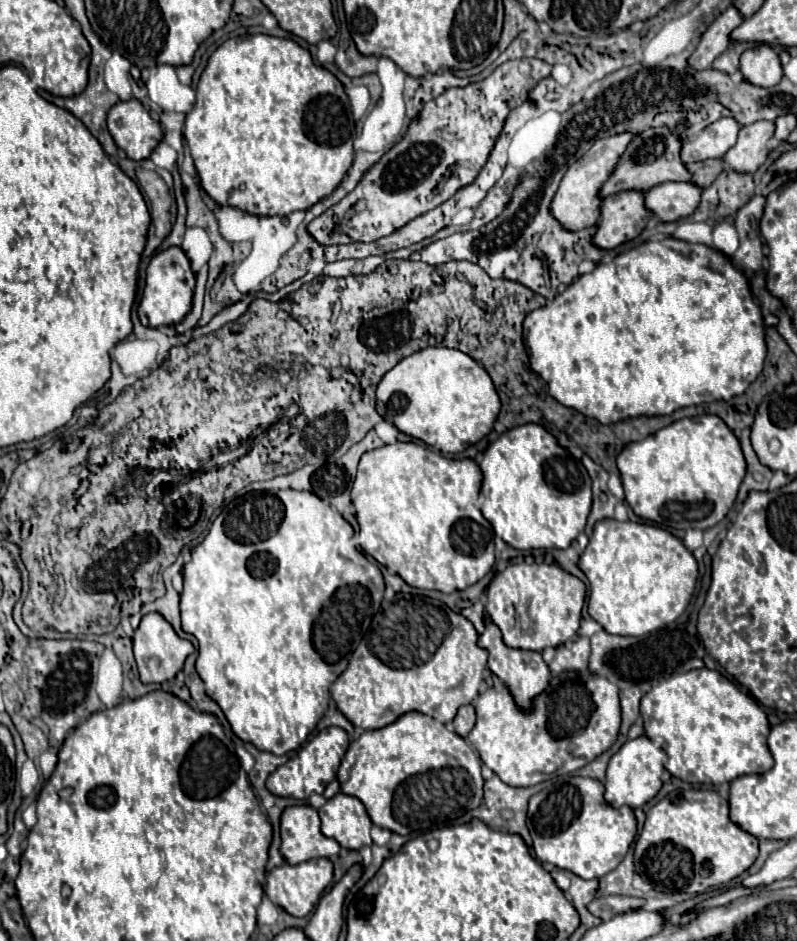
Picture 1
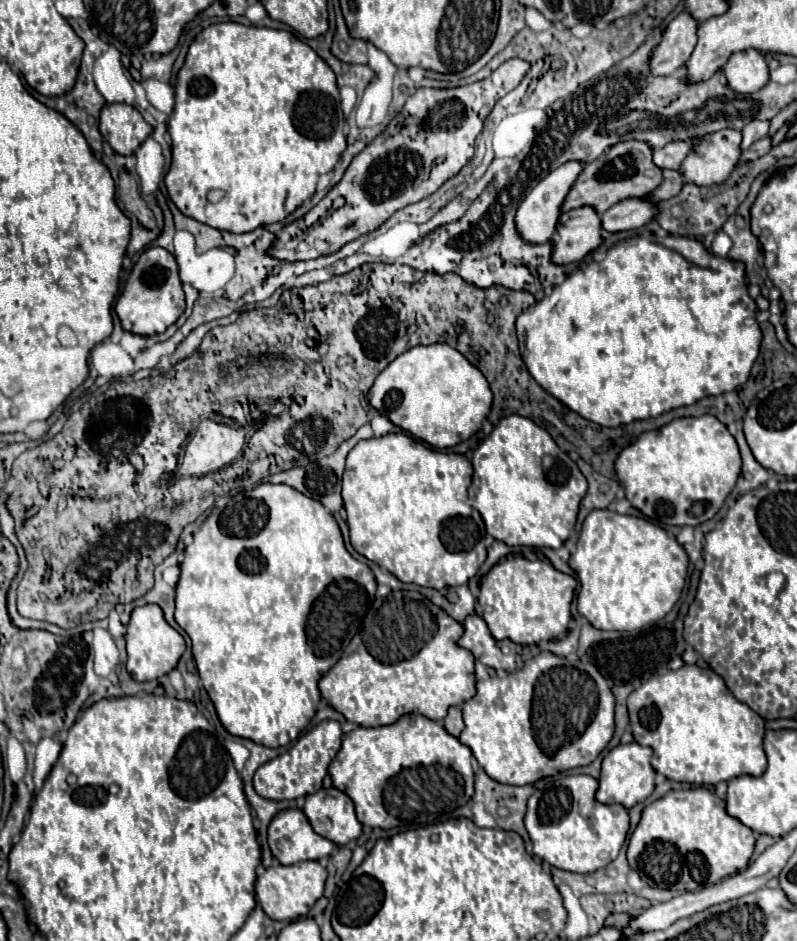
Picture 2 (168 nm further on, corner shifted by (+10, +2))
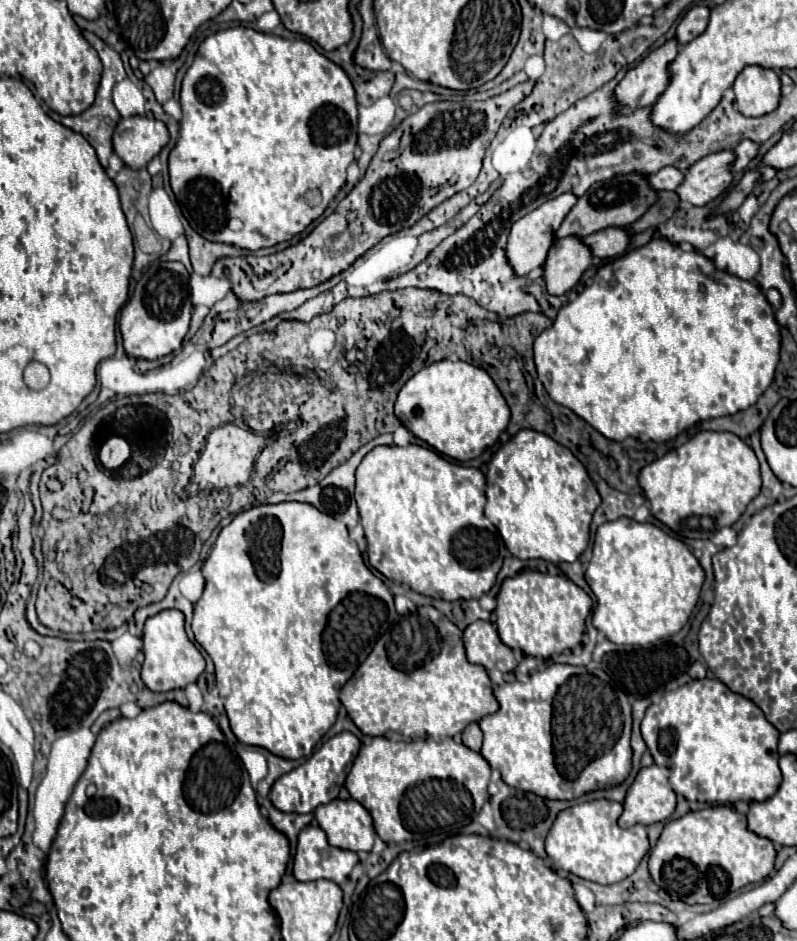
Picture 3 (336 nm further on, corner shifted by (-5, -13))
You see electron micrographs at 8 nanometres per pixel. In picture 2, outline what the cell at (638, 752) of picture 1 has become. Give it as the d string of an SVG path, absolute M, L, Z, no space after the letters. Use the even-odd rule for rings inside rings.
M636 742L632 744L620 744L612 748L604 762L602 762L602 774L600 774L600 788L596 792L596 800L602 804L622 804L624 808L632 808L638 802L644 802L654 792L654 768L650 764L652 750L646 746L640 746Z

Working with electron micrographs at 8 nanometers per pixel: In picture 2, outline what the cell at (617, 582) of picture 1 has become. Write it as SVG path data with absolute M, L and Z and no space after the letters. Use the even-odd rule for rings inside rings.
M592 510L582 524L578 550L570 556L568 566L578 574L582 586L578 612L598 630L630 632L662 620L678 602L688 554L674 536L644 518Z

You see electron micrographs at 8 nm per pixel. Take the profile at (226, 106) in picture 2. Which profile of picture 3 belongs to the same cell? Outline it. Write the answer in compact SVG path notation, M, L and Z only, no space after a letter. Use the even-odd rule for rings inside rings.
M233 27L219 31L211 37L207 37L189 71L185 73L183 85L181 85L181 107L183 107L183 119L181 119L181 133L175 149L169 155L169 177L171 177L171 189L177 197L177 203L189 221L189 225L207 241L237 245L249 251L261 249L261 247L273 247L281 241L289 241L309 223L313 223L317 217L323 215L331 199L339 193L339 189L345 183L345 171L355 161L355 147L357 147L357 101L355 101L355 89L345 75L341 67L337 67L333 61L323 57L315 51L315 47L303 39L283 39L277 35L259 33L249 27ZM229 219L241 219L243 227L241 231L229 229Z

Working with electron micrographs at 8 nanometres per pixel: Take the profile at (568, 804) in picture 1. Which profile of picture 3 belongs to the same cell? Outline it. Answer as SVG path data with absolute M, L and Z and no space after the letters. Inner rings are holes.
M593 799L559 811L545 839L545 851L551 857L553 867L601 885L619 883L629 877L647 853L649 841L643 825L633 825L629 829L617 825L621 811L621 803L609 799Z

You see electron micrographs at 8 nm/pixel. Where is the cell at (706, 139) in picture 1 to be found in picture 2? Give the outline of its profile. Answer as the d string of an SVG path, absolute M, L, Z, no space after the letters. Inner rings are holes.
M678 140L678 142L666 144L664 148L658 148L658 152L652 152L652 162L654 162L660 170L664 170L664 168L678 170L688 152L690 152L690 144Z

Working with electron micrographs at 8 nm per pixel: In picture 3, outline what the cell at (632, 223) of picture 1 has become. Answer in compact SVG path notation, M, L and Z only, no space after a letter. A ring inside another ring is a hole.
M579 237L557 239L543 265L547 291L551 291L551 295L567 293L591 267L591 263L593 251L589 245L583 243L583 239Z

